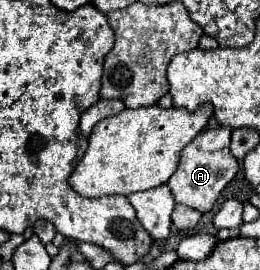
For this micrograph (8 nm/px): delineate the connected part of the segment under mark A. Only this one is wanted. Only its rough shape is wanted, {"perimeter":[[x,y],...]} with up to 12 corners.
{"perimeter":[[204,130],[168,180],[178,204],[202,214],[240,168],[232,130]]}

